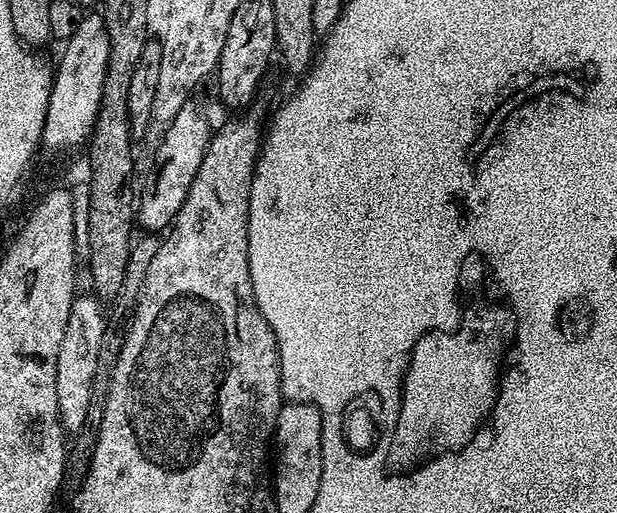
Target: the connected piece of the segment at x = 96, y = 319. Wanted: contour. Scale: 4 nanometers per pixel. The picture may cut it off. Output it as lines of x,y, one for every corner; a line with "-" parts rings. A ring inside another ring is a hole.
93,293
75,294
72,309
68,313
68,325
64,325
64,341
60,341
60,357
56,357
56,405
60,413
63,432
81,432
88,412
88,401
91,400
92,377
95,376
96,357
99,356
100,339
104,334
107,316
102,315
103,304

